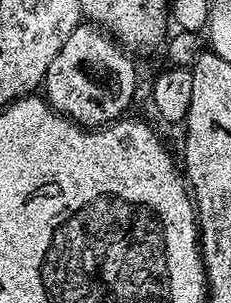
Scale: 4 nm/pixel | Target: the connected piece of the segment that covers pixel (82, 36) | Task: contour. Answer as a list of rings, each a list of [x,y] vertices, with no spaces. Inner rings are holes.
[[[82,22],[62,42],[62,50],[46,70],[42,95],[55,112],[82,128],[107,128],[121,119],[136,96],[136,64],[105,29]]]

